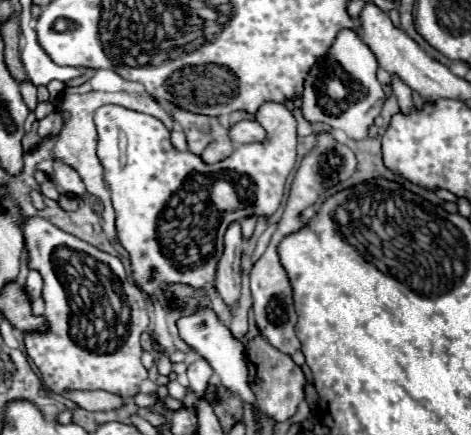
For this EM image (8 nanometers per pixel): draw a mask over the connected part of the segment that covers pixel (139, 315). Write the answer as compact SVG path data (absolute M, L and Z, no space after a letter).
M33 217L23 221L23 235L29 249L29 267L43 275L45 287L45 317L51 321L51 333L47 337L25 337L25 347L29 359L37 365L43 383L55 391L63 393L67 389L77 391L109 391L121 397L135 397L139 385L147 379L147 369L141 363L141 333L149 325L147 303L141 289L127 281L127 273L119 257L109 255L61 229L53 223Z

